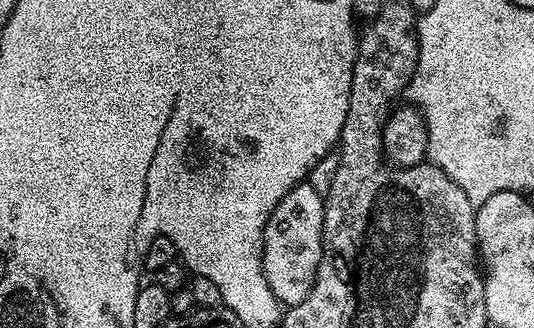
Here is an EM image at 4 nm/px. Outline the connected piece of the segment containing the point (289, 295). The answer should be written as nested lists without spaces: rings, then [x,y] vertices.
[[[303,181],[269,215],[263,229],[263,273],[271,293],[275,293],[278,303],[286,308],[299,305],[311,293],[321,260],[321,230],[325,201],[308,181]]]

